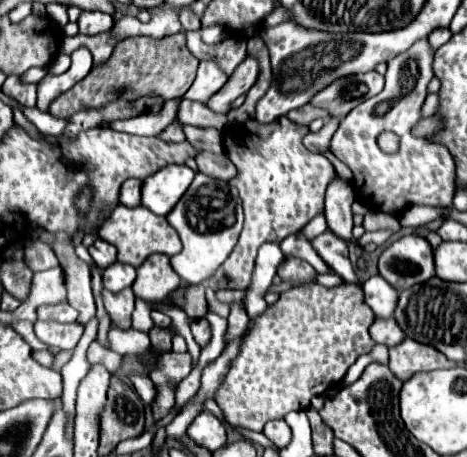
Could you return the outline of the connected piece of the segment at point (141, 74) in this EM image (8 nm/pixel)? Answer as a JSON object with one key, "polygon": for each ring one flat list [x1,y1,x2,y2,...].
{"polygon":[[183,32,165,38,125,38,117,44,115,52,107,62,93,66,93,70,81,82,77,82,71,90,55,98,49,104,49,114,69,118,87,108,101,108,109,102,119,100,119,92,123,100,131,102,149,94,157,94,165,100,183,96,193,84,193,78,197,74,197,62,199,60,193,58,193,54,189,54,189,48,185,46]]}

